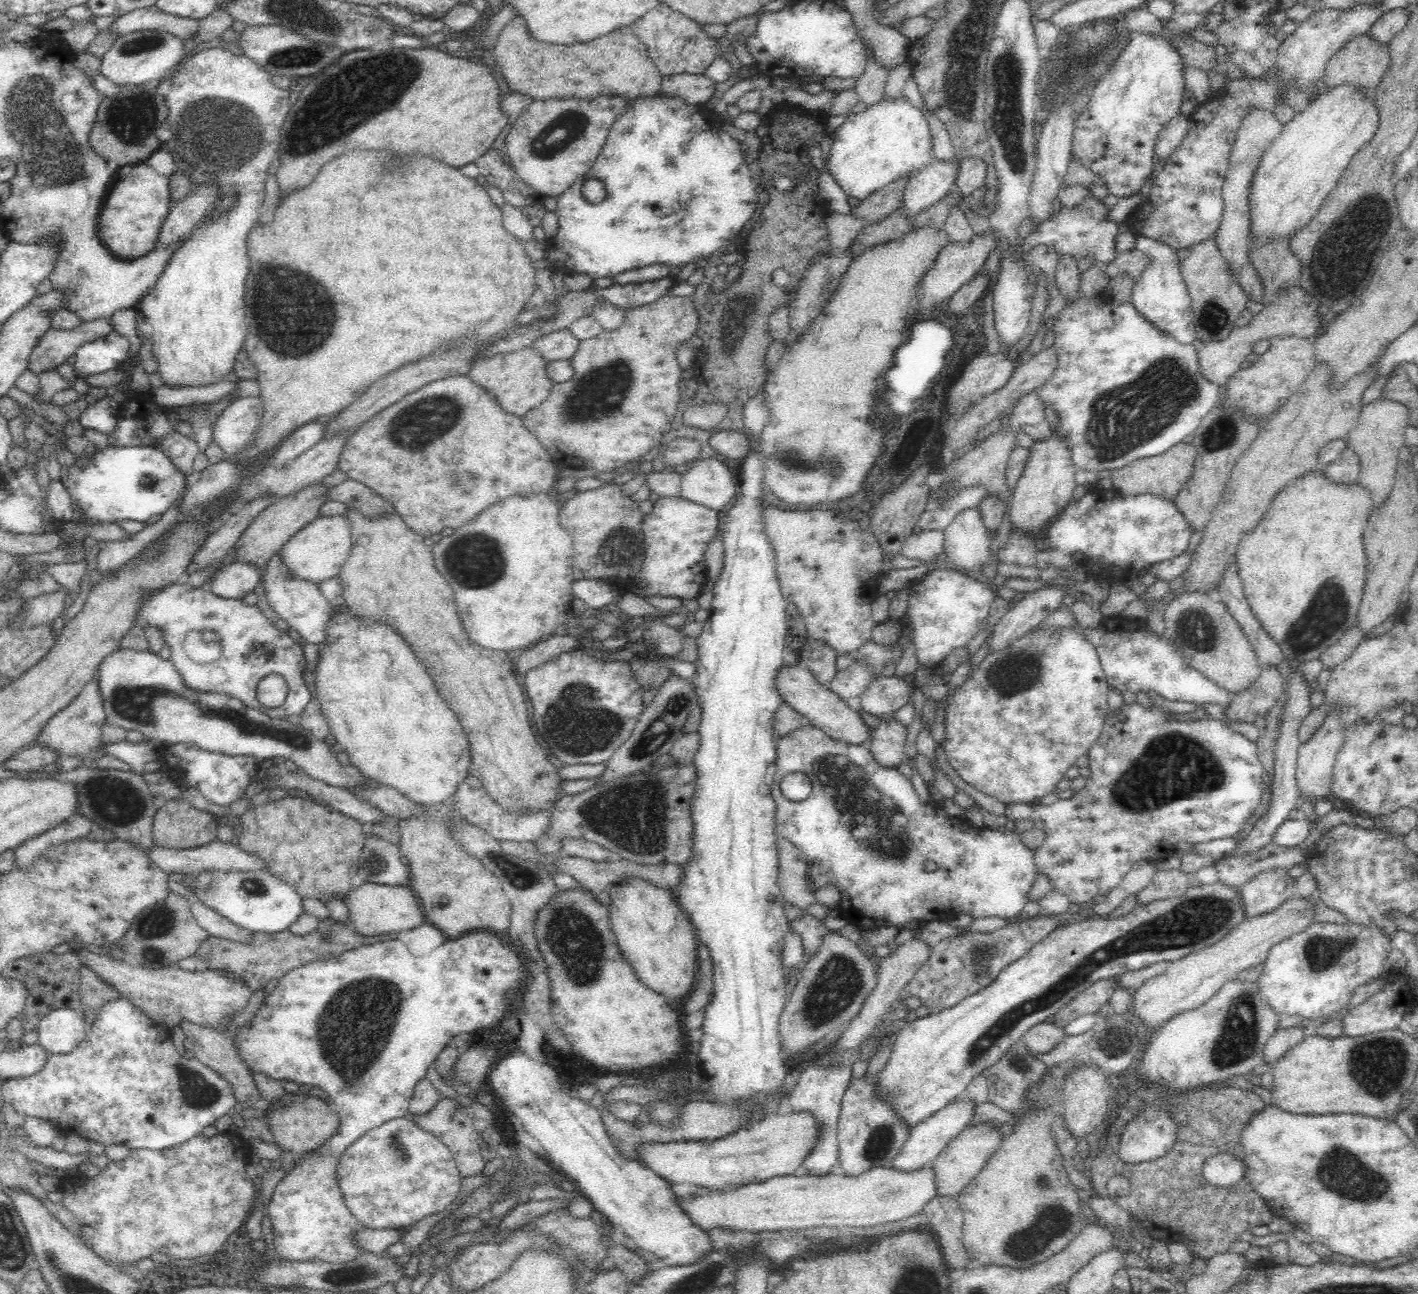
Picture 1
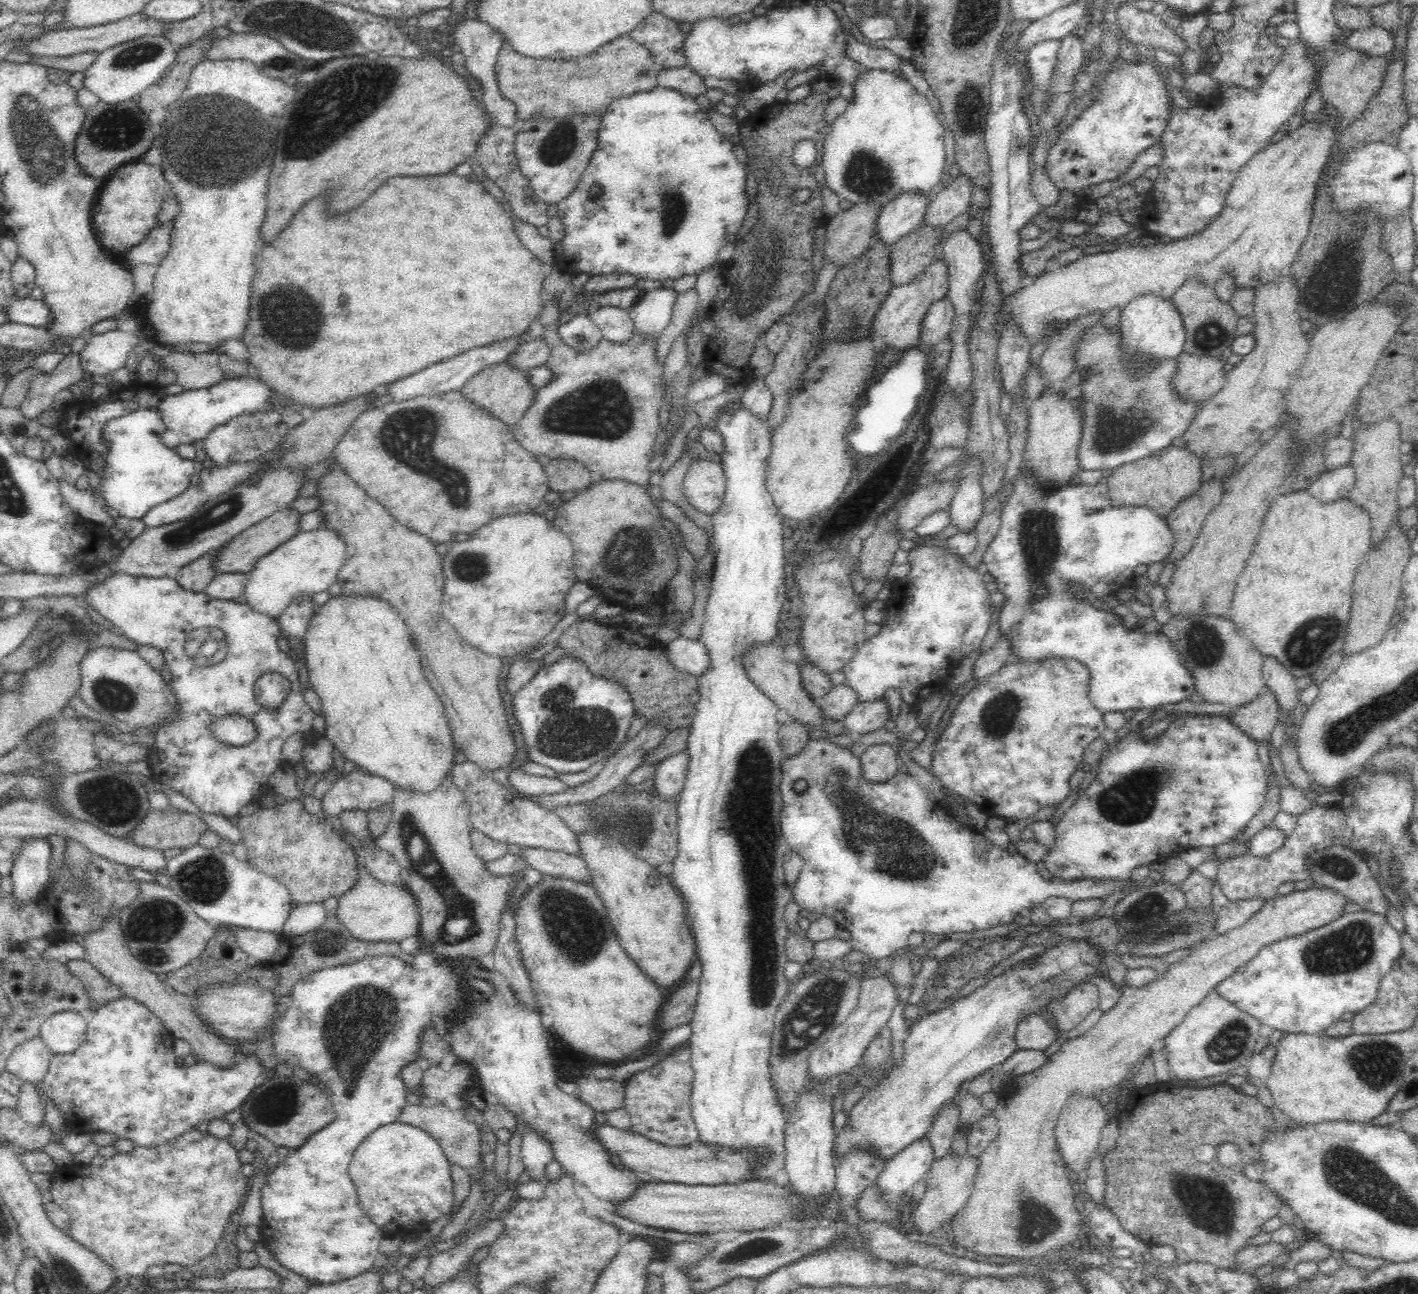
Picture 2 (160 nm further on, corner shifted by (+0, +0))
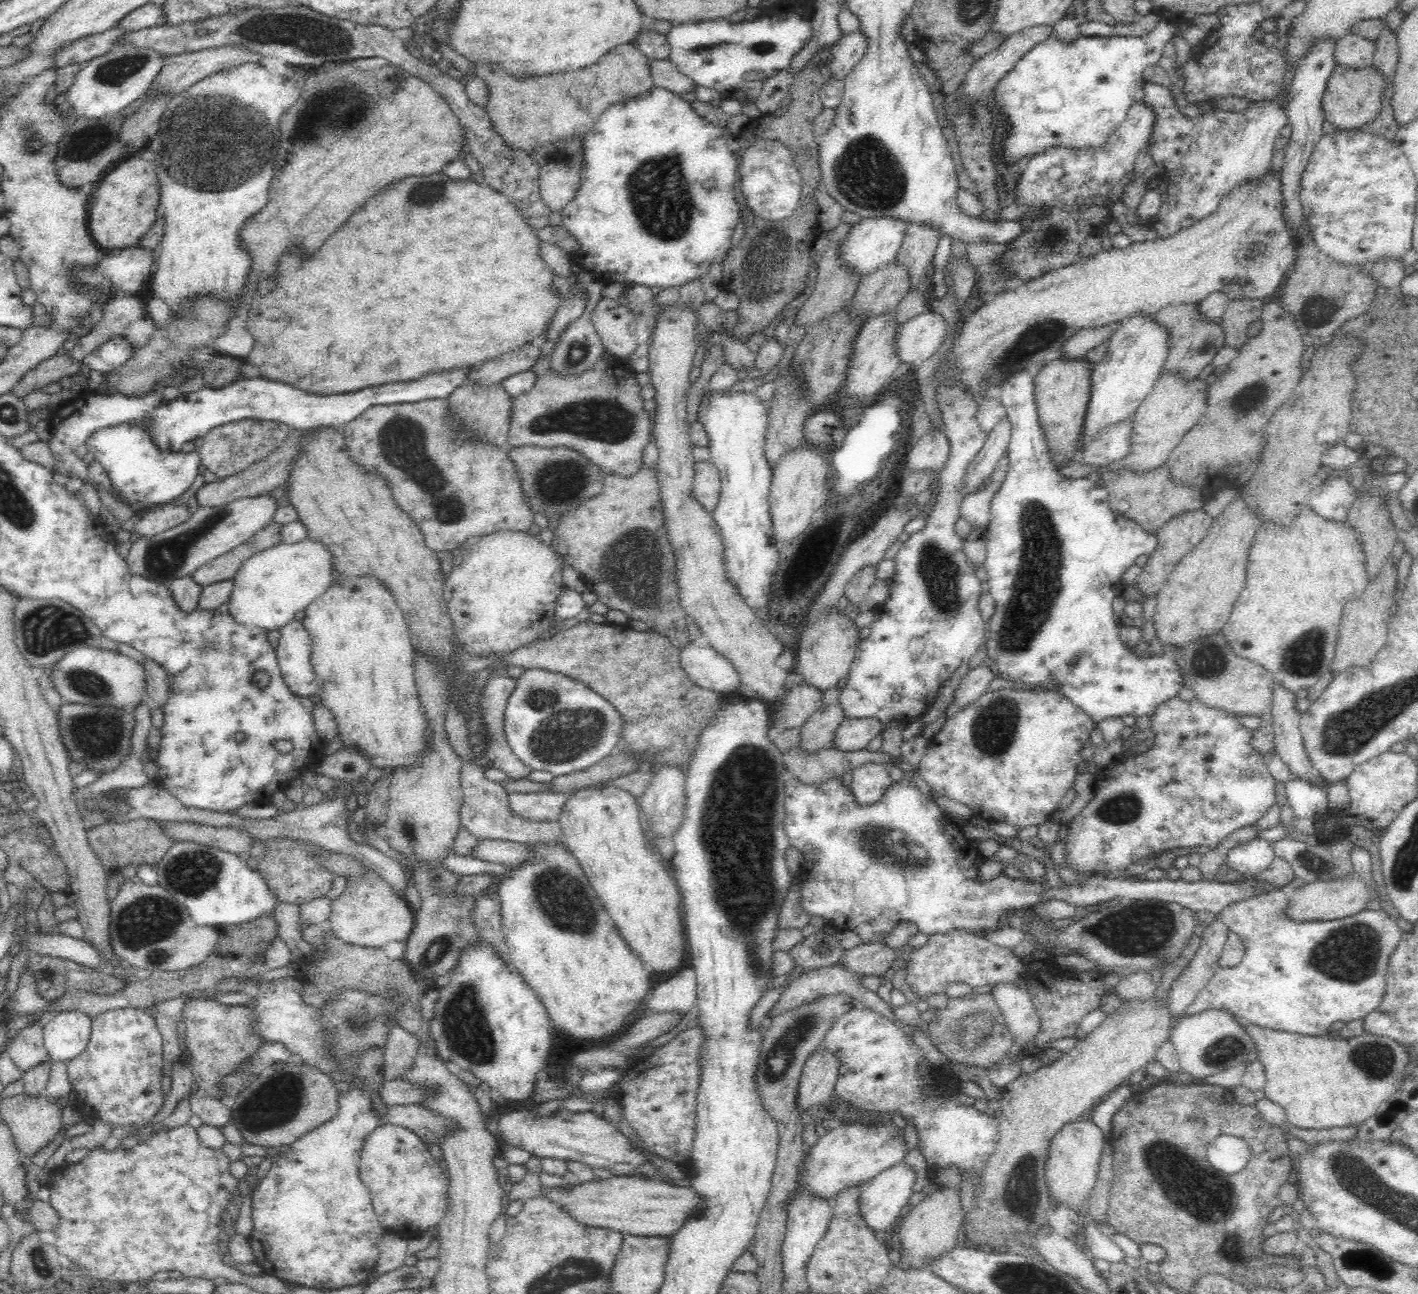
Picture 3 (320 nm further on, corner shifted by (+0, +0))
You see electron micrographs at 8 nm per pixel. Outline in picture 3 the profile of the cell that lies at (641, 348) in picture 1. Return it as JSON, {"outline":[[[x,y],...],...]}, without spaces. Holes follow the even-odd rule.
{"outline":[[[616,357],[600,360],[582,374],[556,374],[549,368],[538,376],[532,390],[516,396],[511,409],[510,428],[507,434],[507,444],[512,447],[544,446],[556,448],[566,446],[584,455],[592,464],[605,473],[616,473],[620,478],[631,477],[644,463],[642,452],[652,441],[652,413],[644,410],[644,400],[641,397],[642,386],[637,381],[635,371],[625,368]]]}

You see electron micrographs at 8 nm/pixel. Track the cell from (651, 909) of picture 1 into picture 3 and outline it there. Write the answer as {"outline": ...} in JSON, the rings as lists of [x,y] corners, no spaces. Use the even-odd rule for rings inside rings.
{"outline":[[[583,787],[570,792],[567,797],[568,800],[562,806],[562,814],[557,819],[565,838],[564,845],[580,863],[592,889],[603,902],[604,908],[616,923],[620,935],[630,950],[640,957],[650,970],[672,974],[680,968],[686,956],[685,931],[682,930],[684,926],[682,896],[675,881],[664,869],[662,861],[654,858],[654,853],[644,842],[645,826],[637,798],[628,791],[614,787]]]}

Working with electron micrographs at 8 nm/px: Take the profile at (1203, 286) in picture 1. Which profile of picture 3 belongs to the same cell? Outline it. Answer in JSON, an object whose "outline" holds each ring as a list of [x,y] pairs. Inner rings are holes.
{"outline":[[[1181,303],[1180,305],[1171,305],[1155,313],[1152,318],[1156,324],[1166,329],[1170,335],[1170,348],[1161,368],[1161,374],[1164,372],[1179,372],[1183,378],[1193,380],[1204,370],[1205,366],[1211,364],[1214,354],[1224,347],[1224,329],[1222,322],[1206,321],[1199,311],[1200,304]]]}

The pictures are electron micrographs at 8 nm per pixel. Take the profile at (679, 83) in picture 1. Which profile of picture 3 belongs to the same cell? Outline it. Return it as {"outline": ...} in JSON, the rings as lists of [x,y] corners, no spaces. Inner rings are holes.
{"outline":[[[650,59],[649,67],[653,78],[653,86],[671,90],[676,94],[692,92],[697,84],[687,76],[684,76],[673,62],[668,59]]]}

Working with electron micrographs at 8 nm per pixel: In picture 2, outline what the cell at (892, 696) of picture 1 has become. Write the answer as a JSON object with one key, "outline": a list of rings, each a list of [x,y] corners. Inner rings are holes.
{"outline":[[[885,698],[858,702],[858,704],[843,718],[845,732],[856,738],[860,735],[872,733],[884,727],[889,719],[889,708]]]}

